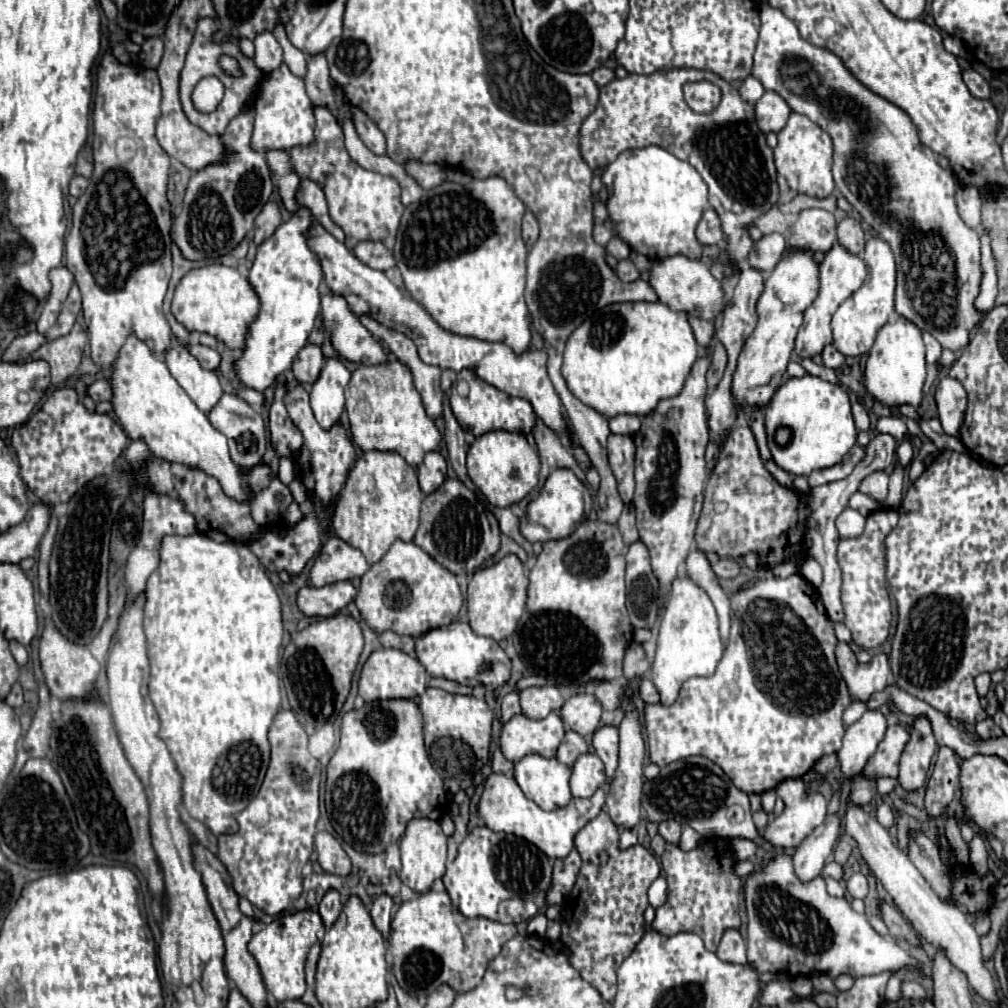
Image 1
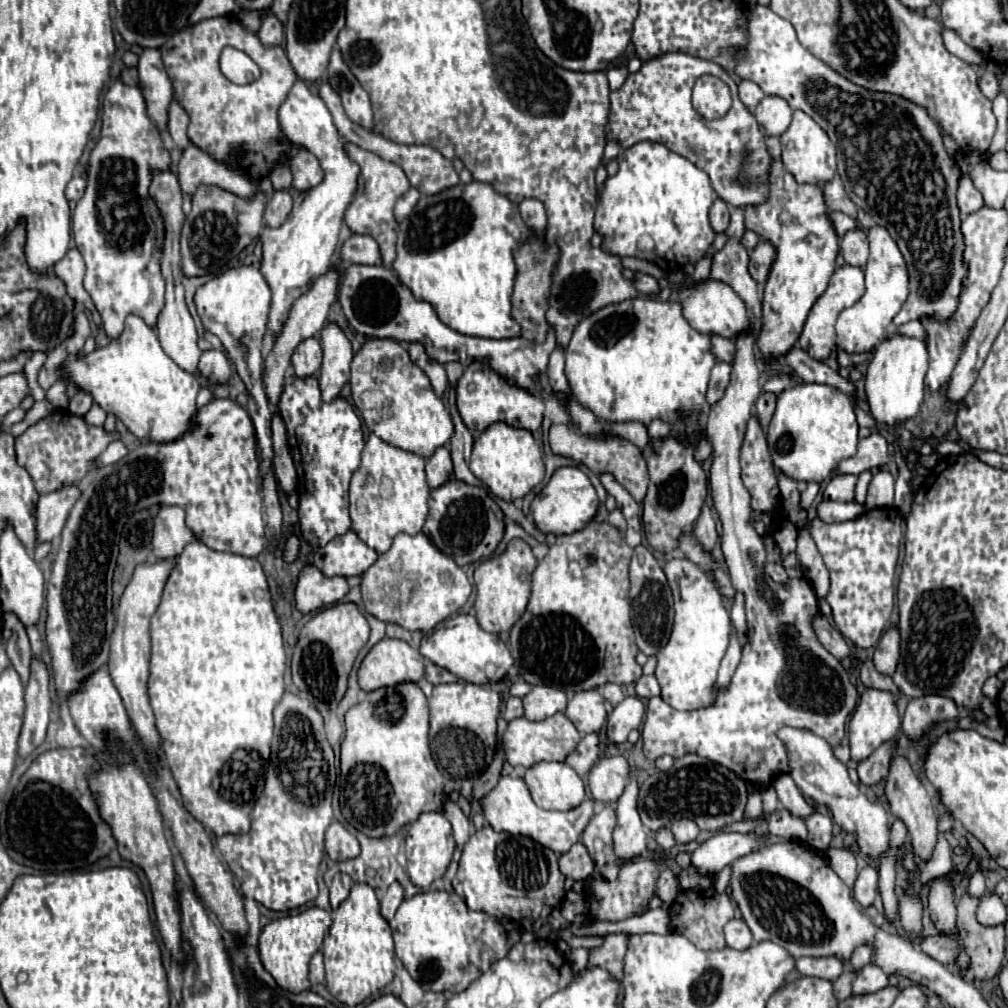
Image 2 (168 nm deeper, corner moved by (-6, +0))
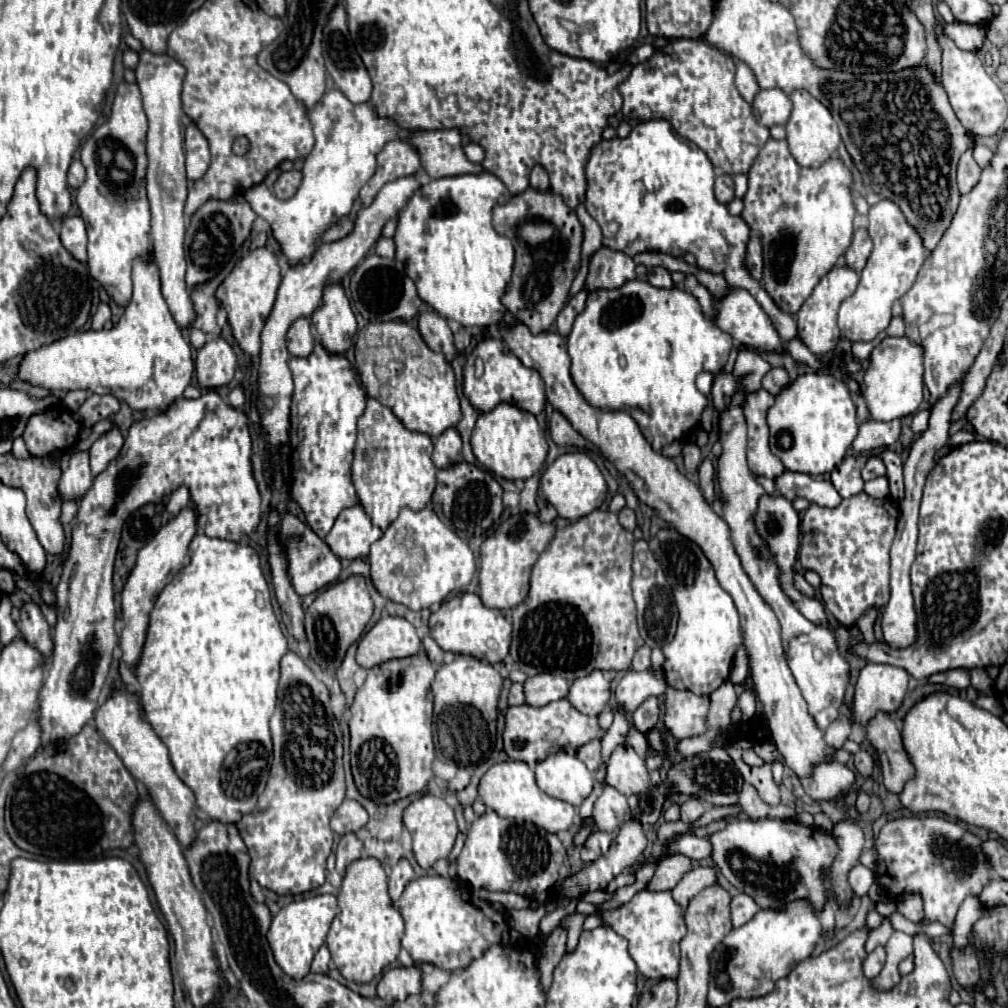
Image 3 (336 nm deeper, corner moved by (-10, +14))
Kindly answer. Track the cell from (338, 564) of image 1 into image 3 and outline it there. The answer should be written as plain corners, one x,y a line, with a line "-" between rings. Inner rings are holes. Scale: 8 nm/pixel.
354,504
352,508
344,508
336,518
330,534
326,536
326,544
338,558
362,558
368,556
370,546
382,536
382,530
376,528
364,508

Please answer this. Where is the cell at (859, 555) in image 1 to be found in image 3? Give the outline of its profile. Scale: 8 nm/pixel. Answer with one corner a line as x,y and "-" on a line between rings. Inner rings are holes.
860,492
836,508
810,504
802,520
800,562
820,576
820,594
826,610
846,628
870,608
884,608
890,598
890,546
900,510
894,498
872,498

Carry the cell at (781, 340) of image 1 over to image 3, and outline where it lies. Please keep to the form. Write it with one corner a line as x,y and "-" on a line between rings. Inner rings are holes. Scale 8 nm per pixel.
770,138
756,156
748,172
748,192
744,196
742,218
754,232
760,234
764,254
764,288
784,312
796,314
804,304
804,300
812,294
820,278
834,268
836,260
852,244
854,234
852,222
856,216
856,208
850,186
852,186
852,172
838,156
828,158
820,168
804,168
792,158
786,140
774,138

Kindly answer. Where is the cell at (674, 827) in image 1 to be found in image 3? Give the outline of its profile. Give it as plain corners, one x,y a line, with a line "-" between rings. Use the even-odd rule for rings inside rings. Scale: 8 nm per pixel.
690,798
680,808
682,808
682,820
684,822
694,822
694,820
698,820
702,816
704,802
698,800
698,798

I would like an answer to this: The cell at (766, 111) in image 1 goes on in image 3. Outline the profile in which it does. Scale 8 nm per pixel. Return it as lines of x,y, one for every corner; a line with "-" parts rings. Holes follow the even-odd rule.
778,88
760,90
752,102
752,112
758,124
764,124
766,128
776,124
784,126
790,118
790,110
792,110
790,98

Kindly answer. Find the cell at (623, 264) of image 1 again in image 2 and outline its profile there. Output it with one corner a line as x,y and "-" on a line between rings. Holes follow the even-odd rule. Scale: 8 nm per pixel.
636,272
634,274
634,286
638,288
640,294
656,294
660,288
658,288
658,282
648,276
648,274
642,274
642,272

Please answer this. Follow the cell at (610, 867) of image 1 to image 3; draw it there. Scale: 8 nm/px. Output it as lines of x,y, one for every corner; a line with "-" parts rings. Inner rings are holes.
604,786
604,792
594,802
594,814
592,814
598,830
616,832
626,820
626,816
628,816
626,796
612,786

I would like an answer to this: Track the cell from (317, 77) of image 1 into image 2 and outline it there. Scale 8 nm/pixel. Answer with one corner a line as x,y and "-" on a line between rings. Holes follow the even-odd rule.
320,82
318,94
320,94
320,98
324,100
324,104
328,106
328,110
330,110
330,114
332,114
334,122
336,122
336,128
338,128
338,132
340,132
340,136
342,136
344,140
348,140
348,142
352,142
352,144
356,144
356,146
360,146
360,148
364,148
364,150
368,150
368,152
374,152
376,156
380,156
380,158
384,158
384,160
388,160
388,162
398,164
398,166
404,170
406,178
410,180
412,188
416,188
420,194
428,194
428,196
430,196
430,194
438,194
440,190
452,188
452,186
456,186
456,184
460,182
460,178
458,178
458,174
456,174
452,162
450,162
448,158
444,158
438,150
434,150
434,148
430,148
430,146
402,146
402,144
394,144
394,142
390,142
390,140
386,140
384,136
380,136
378,132
368,132
368,130
364,130
362,126
354,124
354,122
346,116
344,106
342,106
342,102
340,102
340,96
332,90
332,86
328,86
328,82

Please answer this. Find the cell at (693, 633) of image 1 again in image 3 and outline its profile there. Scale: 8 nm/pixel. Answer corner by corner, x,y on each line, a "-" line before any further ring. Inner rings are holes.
672,526
658,530
656,536
648,540
648,546
668,576
674,602
680,612
676,636
662,648
666,656
666,682
676,690
690,690
698,696
708,696
724,680
728,680
734,654
742,644
738,610
732,596
718,584
714,568
700,546
682,536
678,530

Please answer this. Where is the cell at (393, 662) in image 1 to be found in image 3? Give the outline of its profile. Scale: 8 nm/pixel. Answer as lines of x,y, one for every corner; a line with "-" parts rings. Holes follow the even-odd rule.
384,614
360,640
356,662
364,668
372,668
394,658
414,656
418,650
420,638
416,628
400,616

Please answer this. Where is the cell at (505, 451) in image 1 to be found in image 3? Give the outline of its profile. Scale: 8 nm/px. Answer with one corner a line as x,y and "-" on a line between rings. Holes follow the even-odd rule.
506,402
478,416
470,442
478,462
496,476
502,476
506,480
526,480
534,476
542,468
548,454
544,432
538,426
534,414
524,412
514,404
506,404

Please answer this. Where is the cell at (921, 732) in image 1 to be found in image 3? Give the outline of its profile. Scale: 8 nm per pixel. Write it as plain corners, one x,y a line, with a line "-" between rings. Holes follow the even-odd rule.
954,668
954,670
948,670
948,672
932,674
932,676
930,676
930,682
964,690
964,688
970,686
970,674
968,674
966,668

